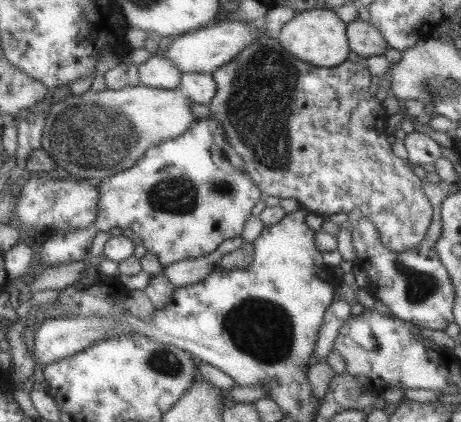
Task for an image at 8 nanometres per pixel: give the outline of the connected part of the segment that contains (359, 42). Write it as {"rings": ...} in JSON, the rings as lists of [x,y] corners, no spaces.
{"rings":[[[353,20],[346,25],[349,47],[363,59],[383,55],[389,47],[384,35],[371,23]]]}

